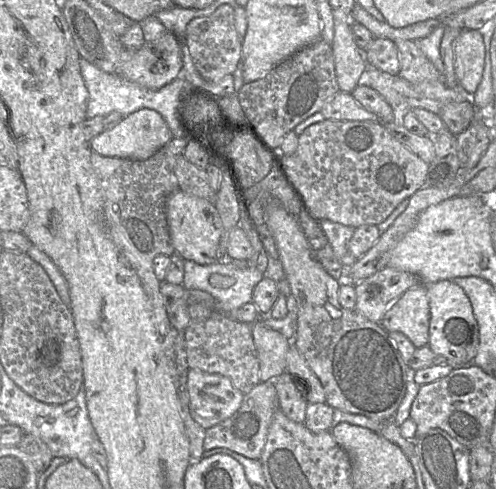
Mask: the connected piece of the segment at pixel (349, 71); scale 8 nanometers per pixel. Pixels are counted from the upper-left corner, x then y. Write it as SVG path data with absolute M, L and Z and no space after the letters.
M333 10L335 34L332 43L335 71L340 92L352 93L364 81L367 62L362 50L356 45L351 26L353 20L341 10Z

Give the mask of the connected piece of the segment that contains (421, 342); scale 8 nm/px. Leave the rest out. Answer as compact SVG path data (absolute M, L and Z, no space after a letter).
M417 285L405 291L385 311L382 327L403 333L416 348L428 345L430 311L426 286Z

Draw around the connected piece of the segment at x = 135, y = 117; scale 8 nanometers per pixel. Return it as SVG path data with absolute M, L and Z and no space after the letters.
M143 108L125 117L112 129L104 130L89 141L91 151L107 157L146 160L173 137L166 121L157 111Z

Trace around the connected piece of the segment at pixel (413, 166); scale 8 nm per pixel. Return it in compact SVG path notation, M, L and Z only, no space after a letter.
M325 119L299 136L295 153L282 155L281 169L312 218L357 228L364 224L380 224L402 200L425 186L428 167L429 164L392 136L381 122Z

